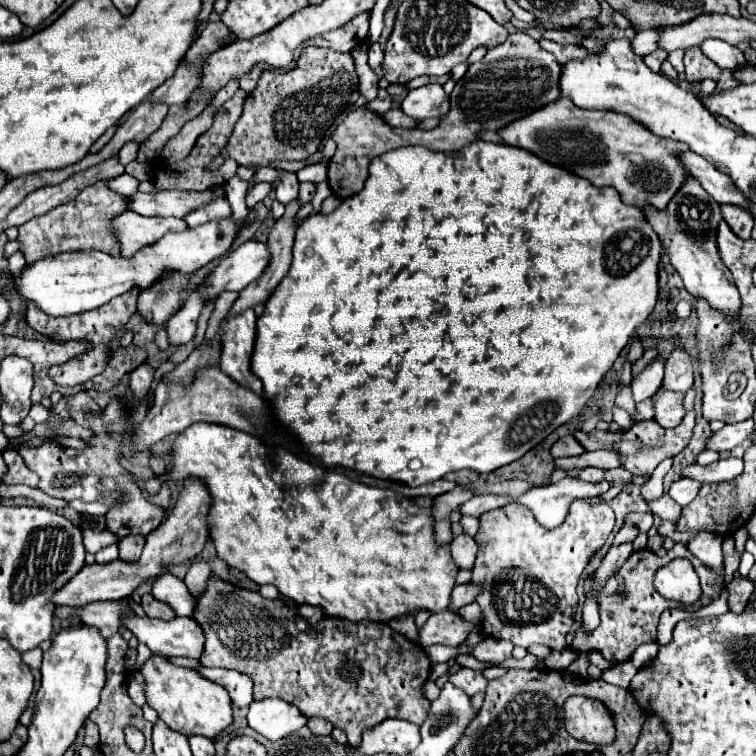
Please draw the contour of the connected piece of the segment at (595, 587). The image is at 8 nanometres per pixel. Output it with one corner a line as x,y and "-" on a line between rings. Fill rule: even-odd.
725,538
723,540
723,556
725,556
725,578
717,576
713,570
709,570
703,562
699,562
699,558
695,558
689,548
685,544
675,544
673,550
669,550
663,558
657,556
655,552
643,548
643,550
637,550
633,552
625,564
617,570
617,574
609,576
609,580
605,584
599,584
595,574
589,574
585,578
585,594
593,594
597,598
597,604
599,604
599,614
601,614
601,624
591,630
591,632
585,632
583,624
577,628
575,632
575,638
573,638
573,648
577,650
597,650
603,654
603,658
607,662
611,662
611,666
617,666
617,664
625,664
631,660
633,652
637,646
641,644
647,644
647,642
657,642
657,624
659,624
659,616
665,608
679,608
679,610
689,610
689,612
697,612
699,608
711,604
723,590
725,586
725,580
727,578
733,578
735,570
739,568
739,554
733,550
733,538
-
677,556
685,556
685,558
691,558
693,562
693,568
695,572
699,574
701,578
701,588
703,588
703,594
701,594
701,600
695,602
693,606
683,606
679,602
671,602
671,600
663,600
657,590
653,588
653,574
657,568
665,566
669,560
677,558
-
619,578
625,580
625,598
615,598
615,590
619,590

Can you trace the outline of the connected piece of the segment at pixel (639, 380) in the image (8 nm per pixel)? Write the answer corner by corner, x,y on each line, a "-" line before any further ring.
653,360
631,384
633,388
633,400
639,404
643,402
645,398
651,398
659,386
661,386
661,380
663,380
663,366
665,362
663,360

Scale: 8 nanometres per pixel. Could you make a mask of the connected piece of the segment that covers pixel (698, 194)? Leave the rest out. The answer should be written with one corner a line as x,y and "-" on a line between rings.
685,178
685,184
677,190
677,196
669,200
669,204
657,212
657,208
649,208
649,224
659,234
665,252
671,258
673,268
683,278
685,288
693,296
703,296
709,304
721,312
735,314
739,308
739,292
733,284
731,272
717,256
715,232
721,220
719,204
701,188
701,184
693,178

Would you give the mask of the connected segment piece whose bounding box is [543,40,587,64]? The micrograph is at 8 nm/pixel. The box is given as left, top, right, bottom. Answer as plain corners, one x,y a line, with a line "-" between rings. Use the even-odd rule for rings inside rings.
545,40
543,48
549,50
549,52
553,52
555,58
559,60
559,64
565,64
571,58
585,58
587,56
587,50
583,46
559,46
557,42

